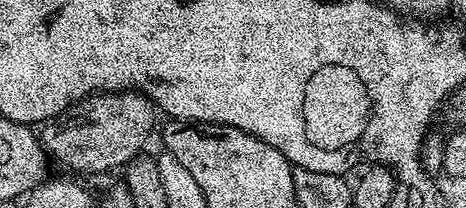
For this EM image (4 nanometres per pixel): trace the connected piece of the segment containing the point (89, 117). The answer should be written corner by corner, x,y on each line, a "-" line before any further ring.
111,92
103,96
85,97
69,107
63,114
42,123
41,141
52,163
60,162
67,170
76,170
79,174
103,174
106,170
126,167
132,158
147,142
151,129
155,126
155,118
151,115
153,103
146,94
138,92

